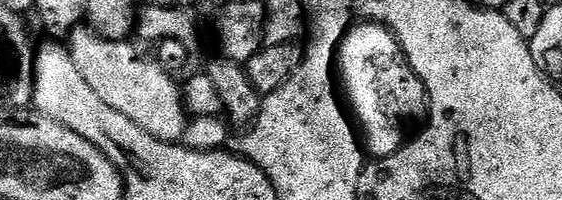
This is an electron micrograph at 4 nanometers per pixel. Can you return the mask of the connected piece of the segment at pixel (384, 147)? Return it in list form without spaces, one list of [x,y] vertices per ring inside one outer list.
[[[364,21],[344,36],[338,48],[338,79],[343,90],[348,90],[351,114],[362,132],[363,146],[377,159],[398,153],[430,110],[424,82],[408,64],[396,32],[383,23]]]

